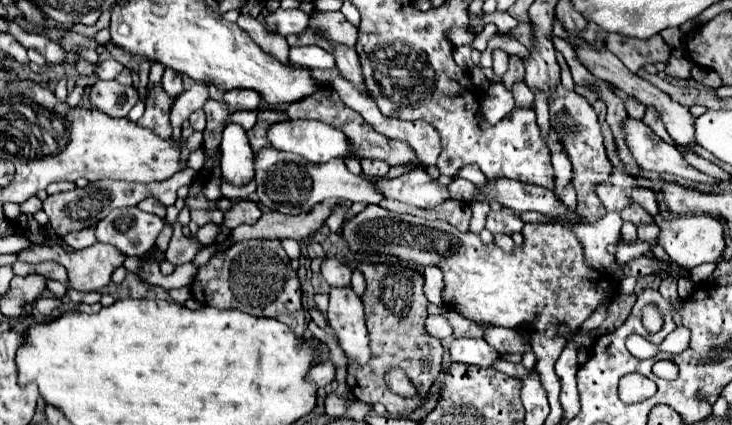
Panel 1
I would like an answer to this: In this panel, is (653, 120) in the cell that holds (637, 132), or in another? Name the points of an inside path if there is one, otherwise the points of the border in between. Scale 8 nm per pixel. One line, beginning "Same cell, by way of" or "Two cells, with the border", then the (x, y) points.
Two cells, with the border (642, 120), (651, 128), (655, 136), (661, 138), (663, 142), (677, 147)

